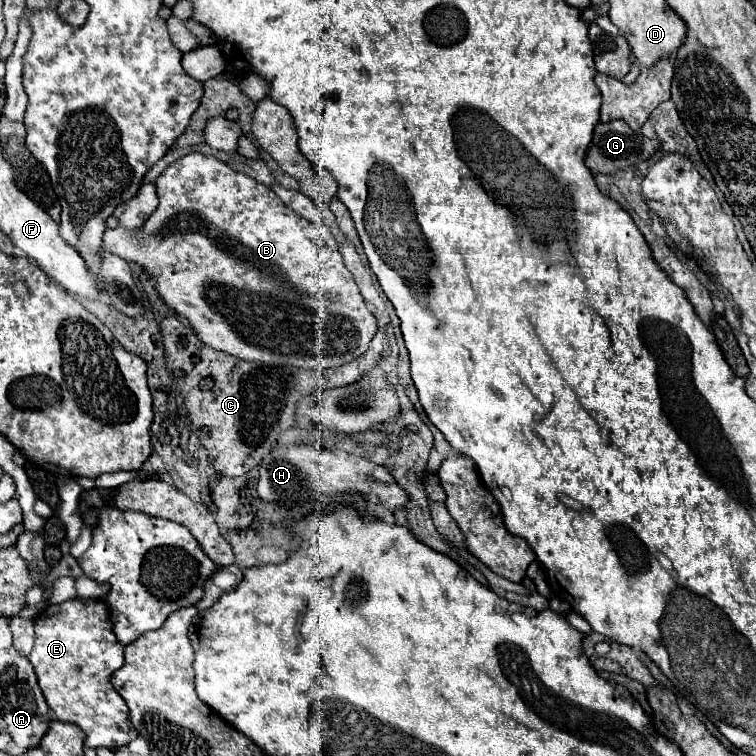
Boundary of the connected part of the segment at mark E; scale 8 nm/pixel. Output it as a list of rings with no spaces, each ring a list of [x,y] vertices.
[[[71,599],[47,607],[35,619],[35,647],[29,661],[55,719],[73,723],[85,733],[87,747],[119,749],[137,737],[129,723],[129,709],[111,685],[111,673],[123,665],[123,649],[109,623],[109,609],[101,599]]]

